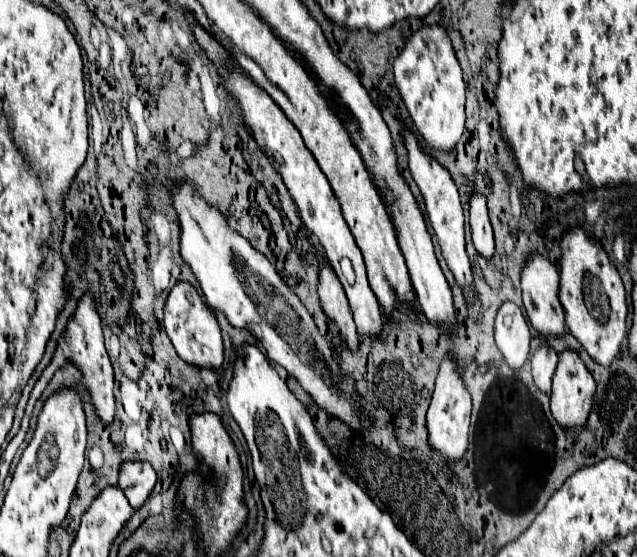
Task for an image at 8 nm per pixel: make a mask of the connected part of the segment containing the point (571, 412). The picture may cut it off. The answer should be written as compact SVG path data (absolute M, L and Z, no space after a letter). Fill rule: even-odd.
M571 348L563 350L551 384L551 412L565 426L581 428L585 424L595 396L591 372Z

